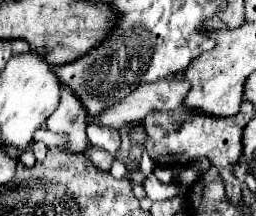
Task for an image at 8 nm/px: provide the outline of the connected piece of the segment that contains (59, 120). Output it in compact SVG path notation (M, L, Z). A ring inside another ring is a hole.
M63 87L61 103L55 109L55 113L51 113L51 117L45 121L45 125L53 133L63 131L69 135L69 145L65 147L65 151L85 153L91 147L85 135L85 119L87 119L87 109L79 101L77 93L69 87Z

